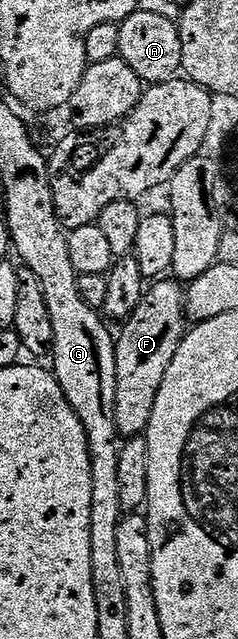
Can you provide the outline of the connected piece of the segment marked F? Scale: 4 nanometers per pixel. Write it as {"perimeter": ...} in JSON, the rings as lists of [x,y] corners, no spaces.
{"perimeter":[[[172,279],[149,284],[140,305],[123,322],[124,330],[115,338],[116,432],[121,438],[138,437],[148,432],[158,387],[162,387],[162,379],[166,379],[166,370],[174,363],[174,355],[186,332],[184,294],[185,290]]]}

